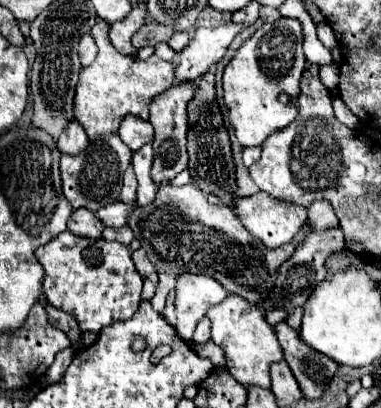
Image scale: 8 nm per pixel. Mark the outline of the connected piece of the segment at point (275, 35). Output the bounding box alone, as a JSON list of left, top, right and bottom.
[224,17,306,147]

